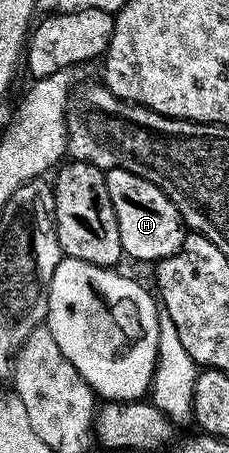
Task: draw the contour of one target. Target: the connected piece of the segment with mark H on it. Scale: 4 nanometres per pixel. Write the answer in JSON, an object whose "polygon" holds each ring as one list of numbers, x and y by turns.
{"polygon":[[111,169,105,172,107,193,111,193,111,205,115,205,115,221,119,221,119,241,122,252,133,259,152,264,171,257,181,248,187,231,181,222,177,206,151,181,131,173,127,169]]}

